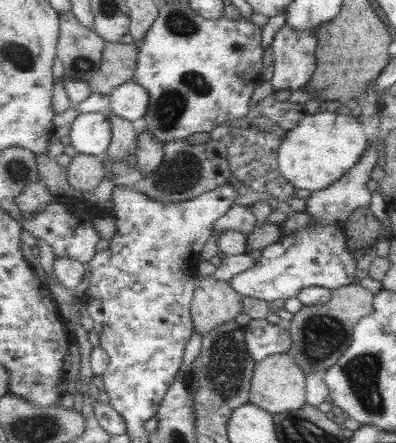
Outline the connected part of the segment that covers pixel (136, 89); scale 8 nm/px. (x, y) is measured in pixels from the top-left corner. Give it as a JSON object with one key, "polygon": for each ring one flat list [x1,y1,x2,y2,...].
{"polygon":[[128,81,113,90,108,110,135,124,142,125,150,102,147,90,136,81]]}

